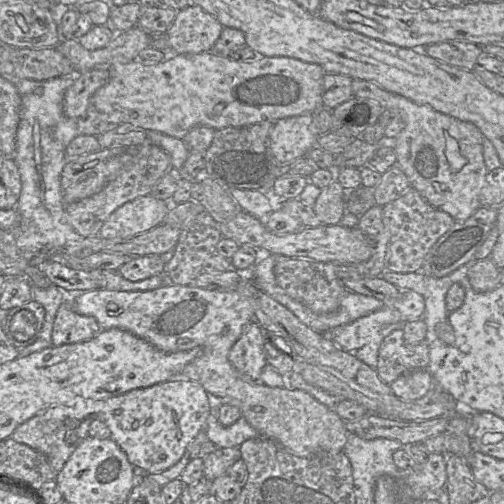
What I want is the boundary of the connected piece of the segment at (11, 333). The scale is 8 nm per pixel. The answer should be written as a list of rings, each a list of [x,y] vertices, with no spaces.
[[[32,299],[3,313],[1,324],[10,343],[23,349],[37,339],[44,319],[44,307]]]

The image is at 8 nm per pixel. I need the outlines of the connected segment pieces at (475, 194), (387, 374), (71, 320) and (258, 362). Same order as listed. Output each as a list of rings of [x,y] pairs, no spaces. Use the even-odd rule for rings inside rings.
[[[353,79],[352,90],[355,97],[377,101],[385,109],[398,110],[404,117],[406,126],[395,141],[396,165],[424,199],[432,206],[448,213],[455,221],[467,220],[481,207],[480,195],[488,170],[483,159],[484,136],[477,126],[438,112],[429,105],[417,104],[371,81]]]
[[[402,329],[393,331],[382,342],[376,372],[387,385],[399,376],[418,369],[427,369],[430,362],[428,345],[423,342],[408,346]]]
[[[69,297],[62,303],[56,314],[52,330],[52,345],[84,342],[95,337],[101,330],[94,317],[81,315],[73,309],[72,299]]]
[[[254,319],[243,327],[242,334],[229,352],[231,365],[252,381],[259,381],[262,370],[267,364],[264,337],[264,330]]]

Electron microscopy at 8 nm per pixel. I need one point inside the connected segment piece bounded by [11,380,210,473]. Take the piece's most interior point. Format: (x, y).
(153, 425)

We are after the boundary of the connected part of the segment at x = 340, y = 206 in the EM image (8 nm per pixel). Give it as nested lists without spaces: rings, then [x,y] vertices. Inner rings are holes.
[[[336,178],[321,189],[313,210],[323,225],[340,224],[345,213],[346,193]]]

